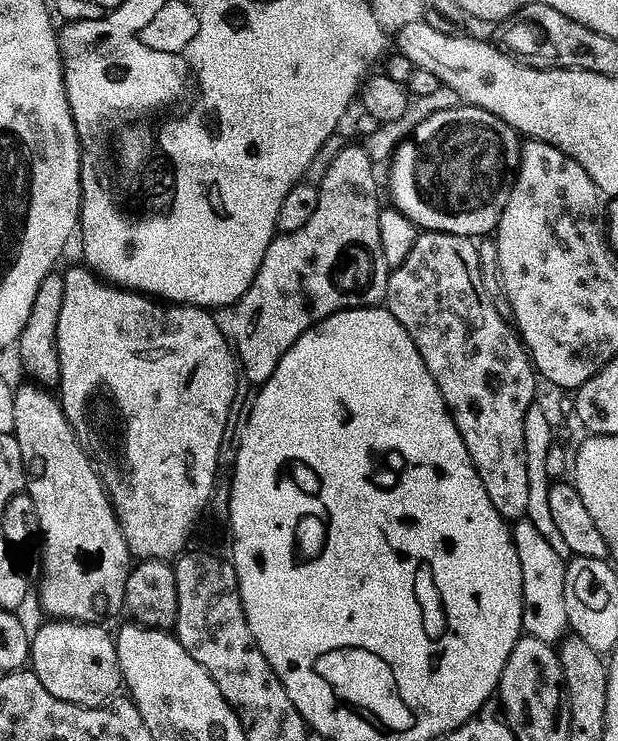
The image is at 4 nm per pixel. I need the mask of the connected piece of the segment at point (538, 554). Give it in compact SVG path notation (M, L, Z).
M522 519L513 525L515 548L522 565L525 633L547 644L559 643L569 629L565 590L567 561L554 550L530 519Z

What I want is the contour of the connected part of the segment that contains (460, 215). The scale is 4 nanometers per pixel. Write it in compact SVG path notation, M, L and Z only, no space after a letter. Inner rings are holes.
M461 106L456 109L450 109L442 113L434 114L433 117L426 118L426 120L418 126L416 132L396 149L395 155L390 161L392 173L388 176L388 188L392 191L391 203L399 212L406 214L406 218L410 218L410 222L414 222L416 227L424 232L445 232L451 236L467 236L469 238L491 237L496 229L499 228L502 214L510 202L510 193L512 192L512 187L516 181L516 172L520 169L521 147L521 137L511 126L498 118L494 118L494 114L490 114L481 108Z

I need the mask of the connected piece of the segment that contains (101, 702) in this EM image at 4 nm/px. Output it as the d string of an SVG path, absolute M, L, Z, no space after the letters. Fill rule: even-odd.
M71 620L48 622L32 636L31 671L62 702L83 708L102 708L121 691L122 677L113 633L100 624L78 624Z

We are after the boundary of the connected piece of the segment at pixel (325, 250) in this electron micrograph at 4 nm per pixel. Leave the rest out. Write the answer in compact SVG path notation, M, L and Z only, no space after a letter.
M358 146L358 148L344 147L338 154L338 158L335 159L334 164L330 166L330 170L326 171L325 180L318 185L320 190L318 208L314 212L314 216L310 218L310 222L307 222L306 226L303 226L296 233L280 234L272 241L270 250L266 250L266 258L258 270L250 290L246 290L246 294L234 308L236 311L234 314L234 330L230 334L230 340L234 345L234 351L241 369L260 367L265 368L269 373L278 370L282 358L286 358L286 354L296 345L298 338L305 336L310 329L321 324L323 320L328 320L339 312L347 312L349 308L374 308L387 301L390 269L386 262L386 254L382 254L382 234L378 231L378 218L382 211L382 203L380 204L380 188L376 185L376 171L378 171L377 165L372 162L364 146Z

